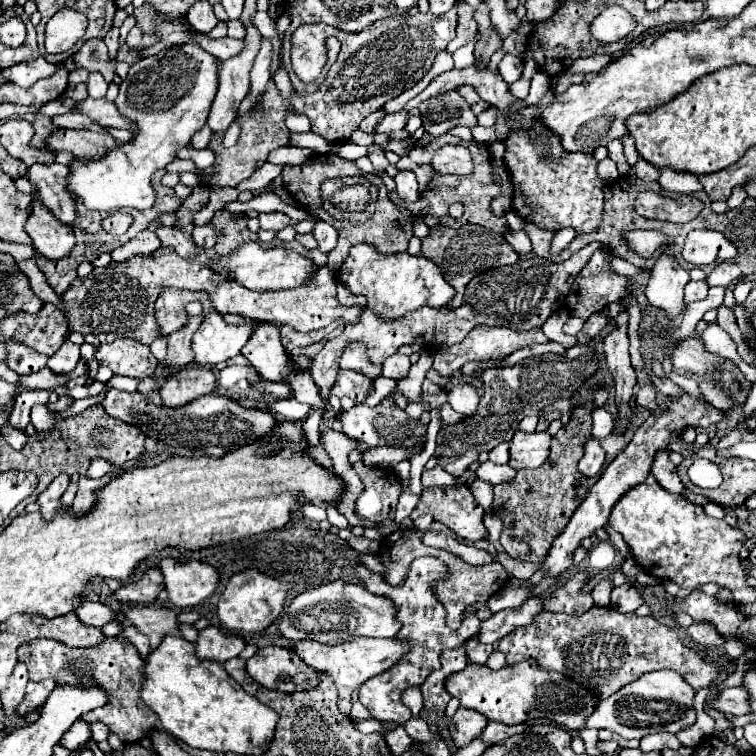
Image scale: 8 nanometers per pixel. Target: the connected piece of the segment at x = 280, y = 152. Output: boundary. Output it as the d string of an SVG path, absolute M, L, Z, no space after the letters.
M287 146L287 148L277 148L275 152L269 154L269 160L273 164L301 164L307 160L307 156L311 156L313 152L307 148L295 148L295 146Z

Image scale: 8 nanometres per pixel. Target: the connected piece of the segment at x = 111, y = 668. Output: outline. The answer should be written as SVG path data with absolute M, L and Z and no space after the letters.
M121 636L107 638L99 648L67 648L65 644L59 644L57 640L33 640L31 644L19 646L19 662L25 662L29 668L29 680L45 680L53 678L59 686L61 684L83 684L83 686L99 686L105 696L107 704L103 708L95 708L81 716L83 722L103 722L115 732L125 744L137 742L143 736L149 736L149 732L157 726L157 716L141 704L139 698L139 686L141 686L141 668L143 660L137 652L137 648L127 642Z

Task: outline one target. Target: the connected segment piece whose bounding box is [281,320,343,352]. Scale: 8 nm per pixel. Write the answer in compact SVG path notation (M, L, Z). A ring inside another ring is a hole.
M335 320L331 322L327 328L321 328L321 330L313 330L313 332L295 332L295 328L291 326L281 326L283 328L283 346L287 352L291 352L293 348L301 348L301 346L307 346L307 344L313 344L321 338L325 338L329 332L333 332L337 326L343 326L343 320Z

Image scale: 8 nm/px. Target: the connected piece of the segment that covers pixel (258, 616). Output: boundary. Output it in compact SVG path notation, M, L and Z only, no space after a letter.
M243 570L233 574L225 584L225 590L217 602L217 616L221 620L221 626L225 626L231 632L257 634L263 632L281 614L285 596L287 586L283 586L279 580L269 578L259 570Z

